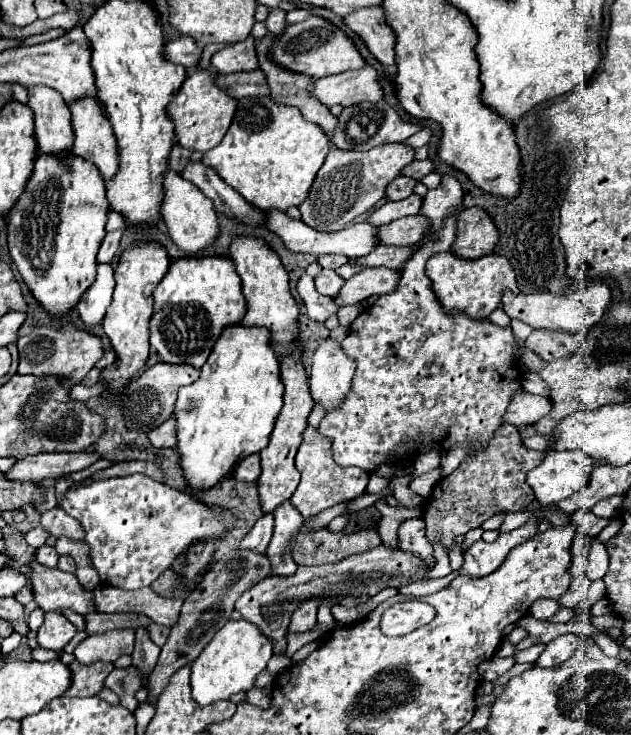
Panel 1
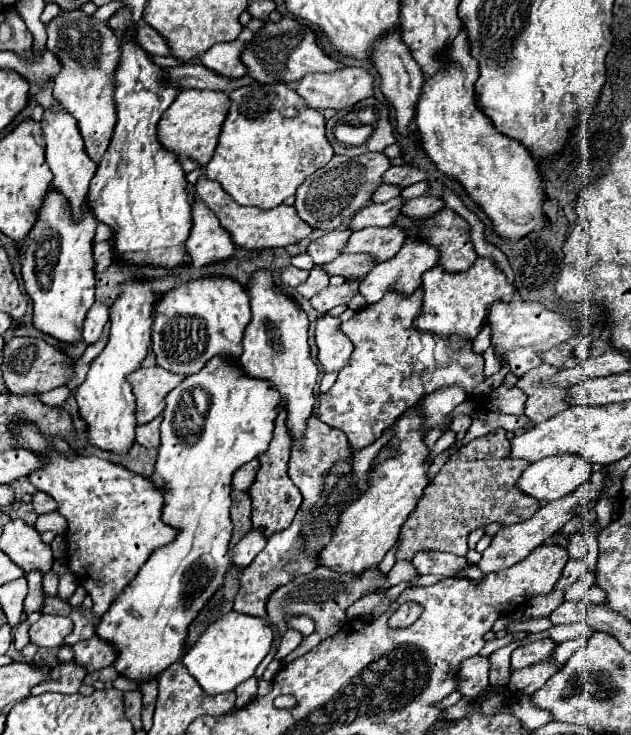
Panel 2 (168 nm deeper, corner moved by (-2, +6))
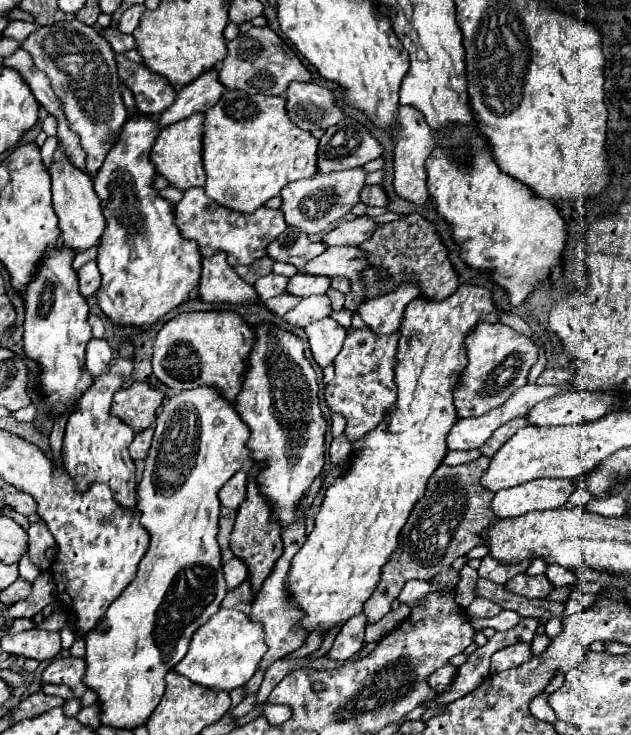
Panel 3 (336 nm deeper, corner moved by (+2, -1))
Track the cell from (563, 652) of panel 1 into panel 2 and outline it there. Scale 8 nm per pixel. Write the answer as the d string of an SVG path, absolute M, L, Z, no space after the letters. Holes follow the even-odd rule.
M538 639L532 643L520 645L518 649L512 651L512 669L522 669L522 667L528 667L532 663L546 659L554 647L556 643L552 639Z

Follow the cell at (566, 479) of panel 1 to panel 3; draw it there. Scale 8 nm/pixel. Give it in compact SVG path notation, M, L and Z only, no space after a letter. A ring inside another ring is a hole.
M540 478L516 488L504 488L496 492L492 500L492 512L498 518L522 516L532 510L560 508L570 498L574 480L568 478Z

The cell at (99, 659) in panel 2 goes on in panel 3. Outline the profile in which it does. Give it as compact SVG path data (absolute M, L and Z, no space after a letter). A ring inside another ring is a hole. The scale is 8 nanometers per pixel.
M74 656L56 658L44 668L42 682L66 684L74 690L74 696L80 698L84 694L84 672L86 672L84 658L74 658Z

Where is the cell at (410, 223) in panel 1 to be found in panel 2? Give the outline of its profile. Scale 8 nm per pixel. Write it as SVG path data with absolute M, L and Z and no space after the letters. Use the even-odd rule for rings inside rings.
M396 225L376 229L368 227L364 231L354 231L342 249L342 253L366 253L370 255L376 263L392 259L404 243L404 233L396 229Z

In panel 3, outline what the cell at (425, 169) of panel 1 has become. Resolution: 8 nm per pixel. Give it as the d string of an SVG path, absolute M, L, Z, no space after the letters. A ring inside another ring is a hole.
M380 184L364 186L364 190L360 192L360 198L368 206L388 206L388 196Z

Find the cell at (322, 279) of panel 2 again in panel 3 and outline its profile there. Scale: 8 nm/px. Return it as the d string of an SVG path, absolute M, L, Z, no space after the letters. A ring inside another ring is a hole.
M284 292L284 294L280 294L280 296L274 296L272 300L268 300L268 302L264 302L272 312L276 312L278 316L284 316L286 312L290 312L298 302L302 300L302 296L292 296L292 294L288 294L288 292Z

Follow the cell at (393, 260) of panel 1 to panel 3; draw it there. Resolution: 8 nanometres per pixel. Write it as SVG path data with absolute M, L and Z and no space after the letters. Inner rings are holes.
M296 274L288 282L288 292L296 296L312 296L312 294L324 294L330 288L328 276L308 276L308 274Z

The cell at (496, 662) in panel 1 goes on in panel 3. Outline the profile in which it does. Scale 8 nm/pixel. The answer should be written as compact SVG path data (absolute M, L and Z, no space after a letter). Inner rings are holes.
M448 664L440 670L436 670L434 674L428 676L428 684L436 690L436 692L446 692L452 686L452 680L456 678L456 666Z

